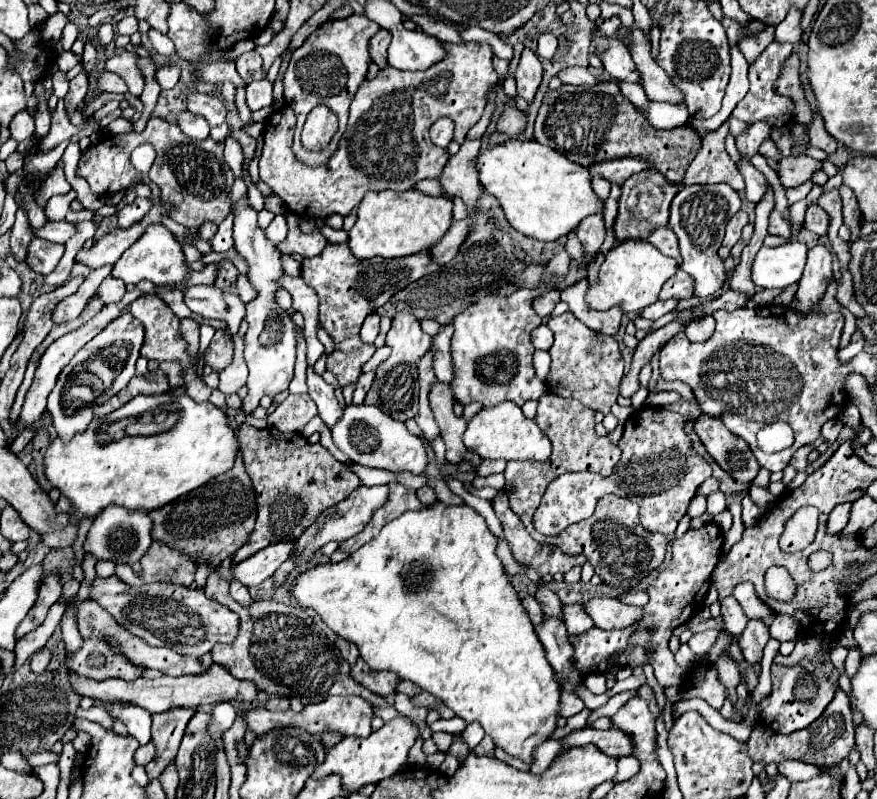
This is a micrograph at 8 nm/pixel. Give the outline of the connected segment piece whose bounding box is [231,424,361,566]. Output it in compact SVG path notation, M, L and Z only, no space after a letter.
M243 424L239 430L239 444L243 454L243 466L253 482L257 494L257 522L245 546L241 546L231 566L247 560L261 548L281 542L297 540L329 506L339 504L349 496L361 480L321 444L309 444L299 432L283 434L277 428L251 428Z

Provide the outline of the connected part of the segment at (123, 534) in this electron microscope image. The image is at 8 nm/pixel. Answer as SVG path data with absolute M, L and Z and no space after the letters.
M111 504L95 518L83 548L85 548L85 552L95 554L99 560L105 558L105 560L115 560L117 564L119 562L135 564L139 560L139 556L143 556L143 552L151 544L149 530L151 530L151 520L149 520L147 512L143 512L143 510L127 510L127 508L121 508L117 504Z

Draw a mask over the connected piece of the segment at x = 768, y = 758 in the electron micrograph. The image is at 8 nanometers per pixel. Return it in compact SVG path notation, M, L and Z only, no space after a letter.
M837 688L835 696L831 700L831 704L825 708L825 712L807 728L797 730L789 736L775 736L775 732L771 732L769 728L763 726L755 726L751 732L751 738L747 742L749 746L749 758L753 762L763 762L763 764L781 764L783 760L801 760L801 762L809 762L813 766L833 766L837 762L841 762L843 758L849 756L849 752L855 746L855 728L853 728L853 718L851 718L851 706L847 700L847 694Z

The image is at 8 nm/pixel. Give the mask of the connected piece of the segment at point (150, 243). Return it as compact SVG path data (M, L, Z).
M151 226L147 232L113 264L111 276L121 278L125 284L137 284L139 280L151 280L157 286L167 286L171 290L187 290L187 276L191 268L185 266L185 254L181 244L165 226Z

